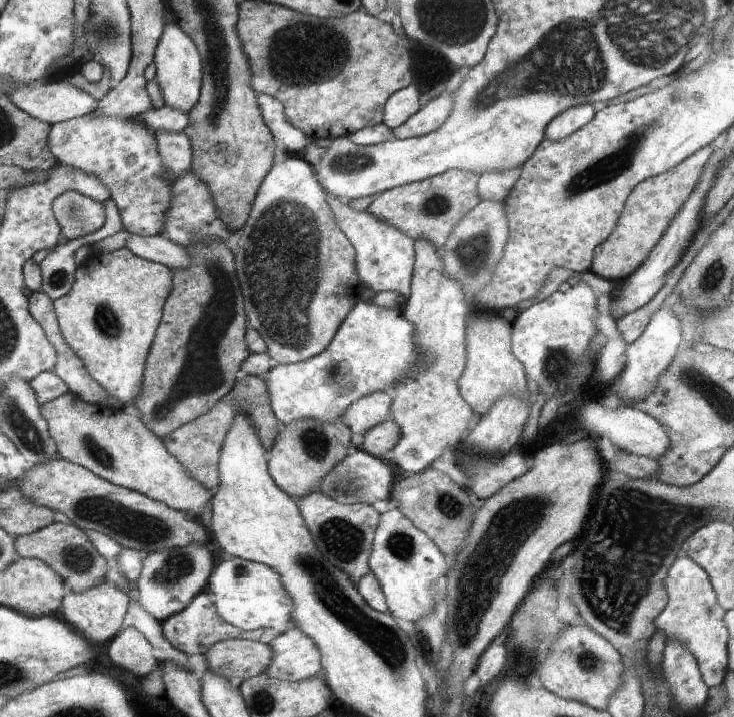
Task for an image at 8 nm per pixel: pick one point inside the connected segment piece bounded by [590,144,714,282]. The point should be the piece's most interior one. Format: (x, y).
(651, 206)

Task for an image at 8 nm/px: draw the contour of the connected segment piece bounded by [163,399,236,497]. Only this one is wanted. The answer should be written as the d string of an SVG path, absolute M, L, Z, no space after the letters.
M227 399L214 404L212 410L208 410L206 414L202 414L200 418L192 420L190 424L184 424L180 426L174 434L170 434L168 440L164 440L164 446L166 450L184 466L184 470L194 478L198 480L213 497L219 489L220 471L219 460L220 452L222 452L222 446L234 422L234 416L236 416L236 408Z

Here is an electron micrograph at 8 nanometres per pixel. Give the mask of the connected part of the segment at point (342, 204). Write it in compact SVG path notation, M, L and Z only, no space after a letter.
M326 194L328 206L334 212L338 228L348 237L356 252L356 272L364 288L380 291L398 292L406 301L410 296L415 248L412 238L396 230L394 226L374 218L367 210L358 211L349 206L348 201Z

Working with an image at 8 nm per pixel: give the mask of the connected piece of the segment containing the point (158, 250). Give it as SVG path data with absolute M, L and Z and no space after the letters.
M131 235L126 238L124 246L136 256L163 264L168 268L188 268L188 266L192 266L190 256L188 256L184 245L176 244L176 242L161 236Z

